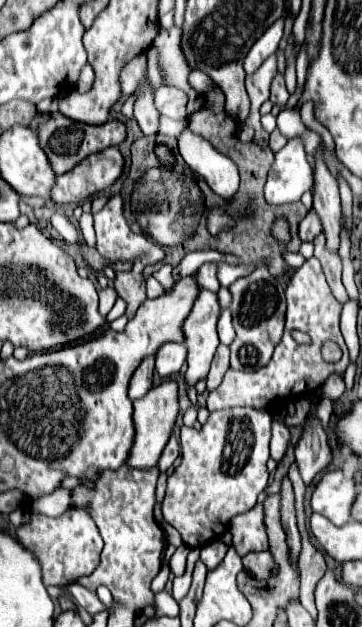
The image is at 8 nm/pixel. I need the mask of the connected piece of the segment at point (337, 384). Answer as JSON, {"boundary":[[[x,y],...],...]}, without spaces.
{"boundary":[[[342,374],[328,376],[328,380],[322,386],[321,392],[322,396],[332,399],[333,402],[338,400],[345,392],[344,376]]]}

